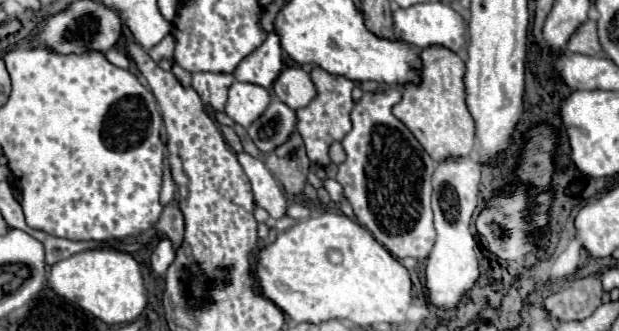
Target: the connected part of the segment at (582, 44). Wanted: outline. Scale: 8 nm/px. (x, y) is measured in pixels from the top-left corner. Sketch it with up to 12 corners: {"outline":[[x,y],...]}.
{"outline":[[587,20],[571,36],[567,50],[599,56],[597,22]]}

